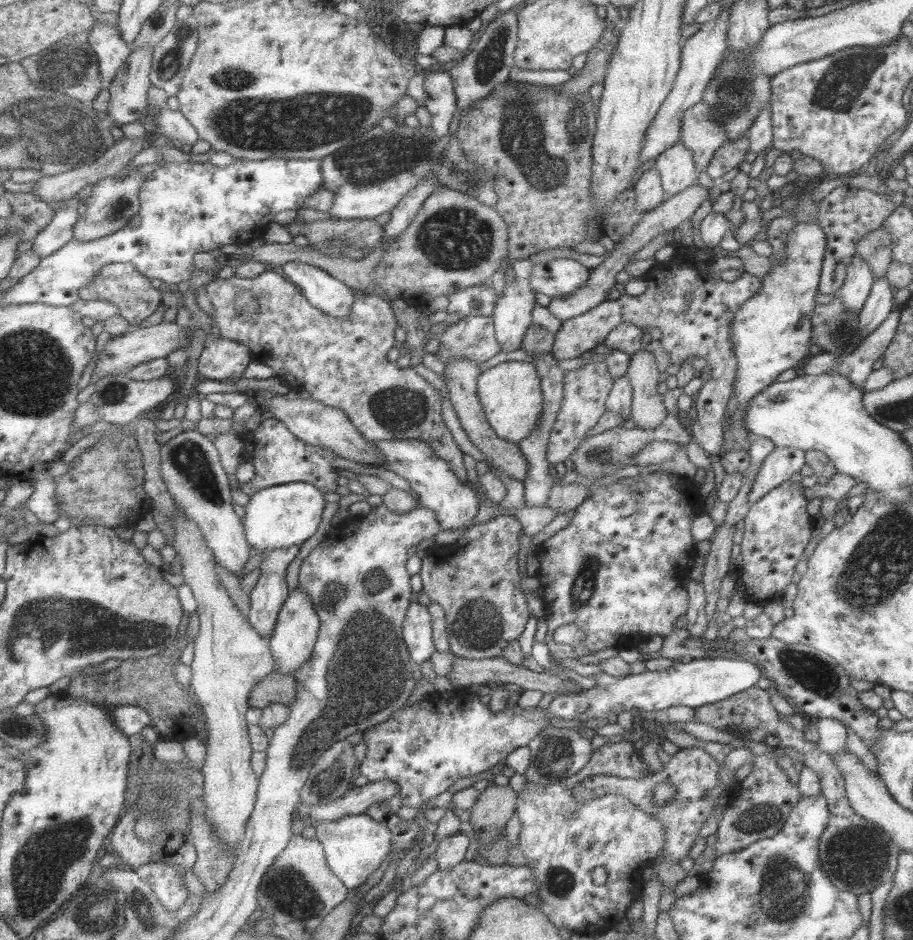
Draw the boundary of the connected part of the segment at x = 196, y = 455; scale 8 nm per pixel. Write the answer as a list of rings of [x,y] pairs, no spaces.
[[[184,430],[168,441],[162,447],[162,477],[176,502],[202,526],[217,560],[232,573],[238,573],[240,579],[245,578],[249,573],[245,566],[255,551],[246,532],[245,520],[236,512],[230,476],[212,437]]]

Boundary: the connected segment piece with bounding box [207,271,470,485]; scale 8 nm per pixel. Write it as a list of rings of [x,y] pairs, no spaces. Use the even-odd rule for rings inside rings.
[[[264,272],[260,277],[217,279],[207,286],[207,296],[216,309],[216,322],[221,337],[234,340],[248,346],[262,364],[271,366],[282,380],[288,380],[295,391],[303,389],[324,404],[342,408],[364,436],[374,440],[426,440],[438,456],[448,460],[458,472],[458,477],[470,485],[468,468],[464,462],[464,452],[460,450],[454,434],[450,432],[444,418],[444,400],[438,388],[434,388],[422,374],[413,367],[401,368],[397,361],[388,360],[388,354],[398,344],[396,339],[400,319],[390,300],[376,294],[358,294],[356,304],[348,317],[332,316],[314,306],[306,292],[278,272]],[[252,291],[258,295],[262,304],[258,316],[246,316],[238,308],[238,293]]]

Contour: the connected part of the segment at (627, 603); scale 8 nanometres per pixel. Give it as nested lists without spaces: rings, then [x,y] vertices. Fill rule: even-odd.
[[[652,473],[645,476],[645,479],[640,480],[640,482],[630,484],[630,486],[625,486],[621,482],[612,482],[612,484],[608,484],[607,486],[600,486],[592,495],[586,497],[585,501],[577,509],[571,523],[543,543],[544,552],[542,552],[542,556],[540,557],[542,565],[538,576],[540,577],[542,587],[545,589],[543,599],[545,602],[550,602],[551,615],[548,619],[549,632],[547,633],[546,641],[551,646],[553,657],[558,662],[563,663],[565,658],[582,658],[584,655],[594,654],[605,648],[617,647],[619,650],[624,650],[654,635],[666,638],[666,636],[676,629],[674,627],[676,620],[678,620],[679,616],[685,615],[688,610],[688,592],[687,589],[684,589],[682,581],[687,571],[690,570],[692,564],[695,562],[696,556],[698,556],[696,549],[697,541],[693,537],[691,528],[694,519],[704,513],[704,497],[705,494],[698,490],[697,485],[691,478],[672,473]],[[628,500],[634,500],[638,509],[629,516],[622,516],[618,508],[624,502],[628,502]],[[570,623],[578,624],[582,628],[582,632],[586,634],[584,635],[584,639],[582,639],[582,643],[578,645],[565,645],[556,640],[557,630]]]

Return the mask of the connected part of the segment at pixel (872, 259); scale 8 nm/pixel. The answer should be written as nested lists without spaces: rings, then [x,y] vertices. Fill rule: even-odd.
[[[883,227],[866,234],[857,243],[857,254],[869,265],[876,279],[886,275],[888,266],[893,262],[892,242],[889,231]]]

